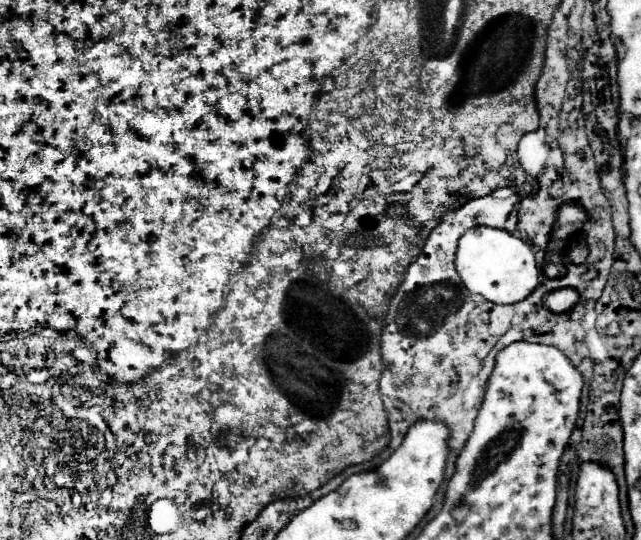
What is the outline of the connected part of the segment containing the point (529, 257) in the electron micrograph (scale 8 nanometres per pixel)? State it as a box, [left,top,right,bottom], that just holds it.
[455,226,539,304]

